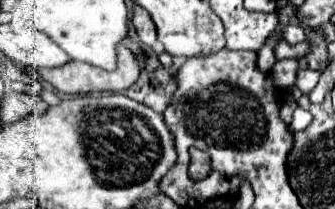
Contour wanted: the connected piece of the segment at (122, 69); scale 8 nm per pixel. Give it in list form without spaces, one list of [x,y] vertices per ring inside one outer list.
[[[119,45],[117,47],[117,67],[113,71],[105,71],[101,67],[93,67],[93,65],[81,63],[81,61],[69,61],[69,65],[61,65],[57,69],[25,69],[25,71],[33,79],[41,79],[41,81],[49,83],[55,91],[71,93],[71,95],[85,95],[85,93],[99,93],[99,91],[125,91],[127,87],[131,87],[137,81],[141,69],[139,69],[133,53],[125,45]]]

